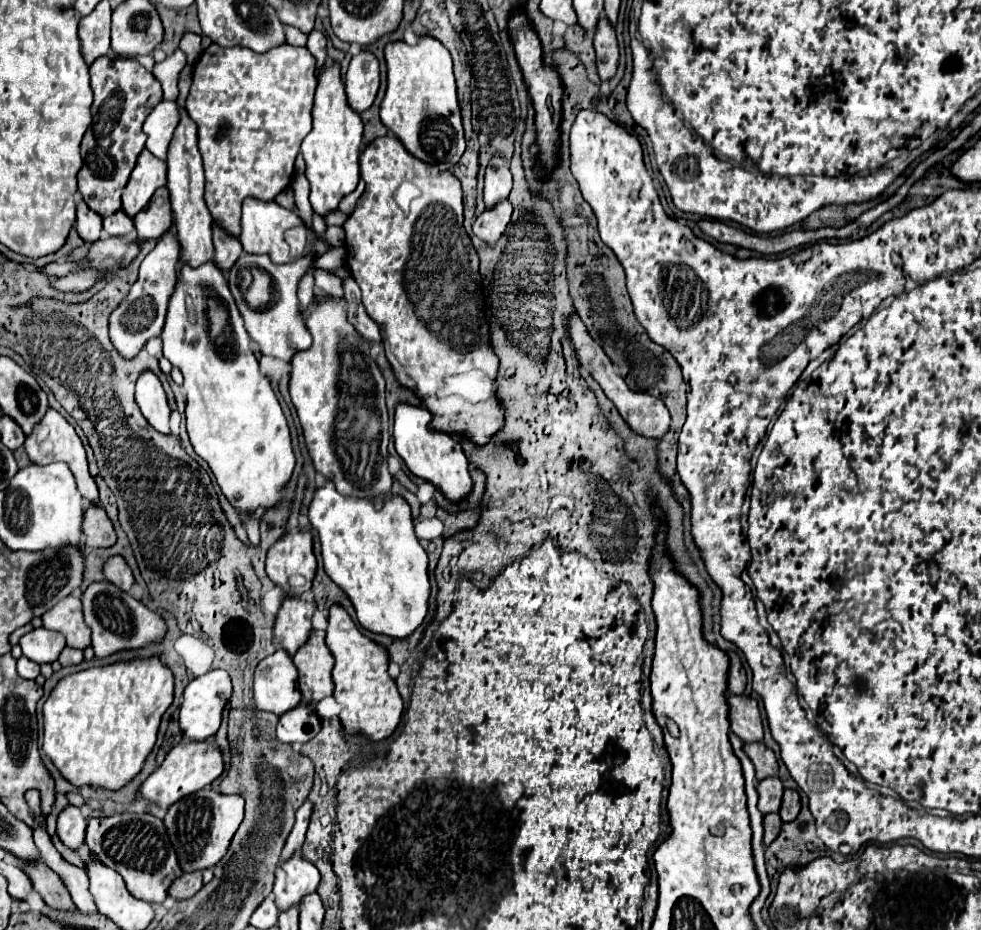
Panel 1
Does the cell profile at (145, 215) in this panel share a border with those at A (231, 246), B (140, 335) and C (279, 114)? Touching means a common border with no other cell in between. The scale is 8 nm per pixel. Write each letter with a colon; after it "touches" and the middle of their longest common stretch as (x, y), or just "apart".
A: apart
B: touches (164, 233)
C: apart

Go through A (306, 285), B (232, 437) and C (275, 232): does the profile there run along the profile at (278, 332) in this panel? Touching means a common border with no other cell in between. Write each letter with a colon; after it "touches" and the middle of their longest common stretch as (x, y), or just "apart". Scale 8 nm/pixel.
A: touches (296, 293)
B: touches (245, 328)
C: touches (268, 257)

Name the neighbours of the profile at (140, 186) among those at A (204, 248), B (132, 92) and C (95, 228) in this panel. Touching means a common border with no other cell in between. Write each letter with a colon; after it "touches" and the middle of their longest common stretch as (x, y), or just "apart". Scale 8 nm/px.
A: touches (166, 172)
B: touches (129, 177)
C: apart

